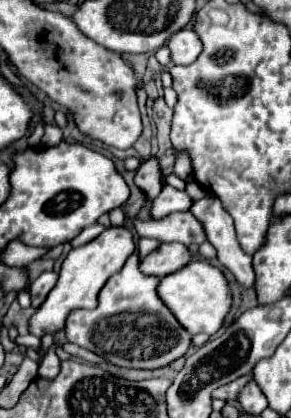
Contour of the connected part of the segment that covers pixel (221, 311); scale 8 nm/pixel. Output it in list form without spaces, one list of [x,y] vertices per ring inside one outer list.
[[[190,260],[182,270],[164,276],[158,284],[158,296],[190,334],[214,334],[222,326],[222,320],[228,314],[232,302],[224,274],[206,260]]]

